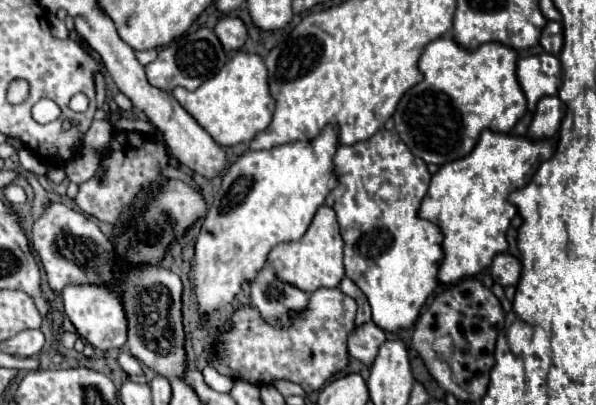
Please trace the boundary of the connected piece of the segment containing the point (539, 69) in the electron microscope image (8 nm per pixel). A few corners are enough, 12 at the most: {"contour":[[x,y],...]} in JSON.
{"contour":[[550,53],[528,55],[516,69],[528,109],[556,95],[560,59]]}

